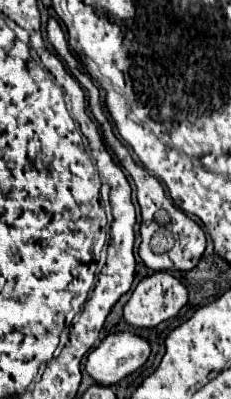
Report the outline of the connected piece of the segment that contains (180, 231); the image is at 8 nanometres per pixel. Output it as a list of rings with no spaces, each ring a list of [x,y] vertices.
[[[49,19],[49,23],[47,23],[47,39],[49,39],[49,43],[53,45],[53,49],[57,51],[57,55],[67,63],[71,75],[81,83],[83,89],[87,89],[87,93],[89,93],[89,109],[91,109],[93,117],[99,121],[107,145],[113,149],[113,153],[117,155],[119,163],[129,171],[129,175],[131,175],[133,181],[135,181],[137,201],[139,201],[139,207],[141,207],[141,245],[139,245],[139,257],[141,257],[143,263],[145,263],[149,269],[153,269],[153,271],[189,271],[189,269],[193,269],[193,267],[199,263],[199,259],[201,259],[201,255],[203,255],[203,251],[205,251],[205,243],[207,243],[207,241],[205,241],[203,229],[201,229],[189,215],[185,215],[183,211],[179,211],[179,209],[171,203],[171,199],[165,195],[161,183],[159,183],[149,171],[145,171],[143,167],[139,167],[139,165],[133,161],[133,157],[131,157],[131,153],[127,151],[127,147],[115,137],[109,119],[107,119],[105,113],[101,111],[99,89],[97,89],[97,87],[93,85],[93,81],[81,71],[77,59],[75,59],[75,57],[71,55],[71,51],[69,51],[65,33],[63,33],[61,25],[59,25],[55,19]]]

